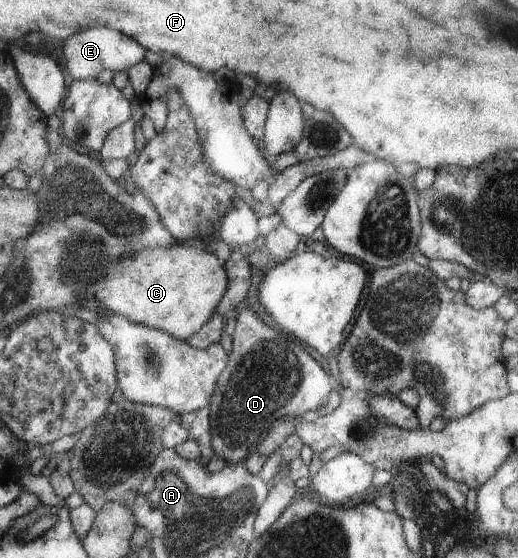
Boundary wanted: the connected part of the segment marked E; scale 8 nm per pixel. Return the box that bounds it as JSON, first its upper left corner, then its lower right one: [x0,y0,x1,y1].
[63,29,145,79]

